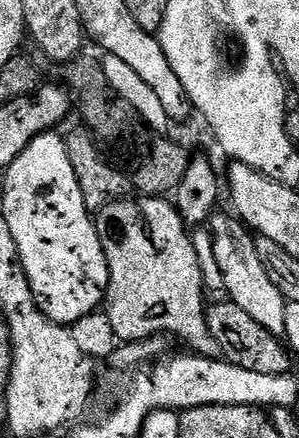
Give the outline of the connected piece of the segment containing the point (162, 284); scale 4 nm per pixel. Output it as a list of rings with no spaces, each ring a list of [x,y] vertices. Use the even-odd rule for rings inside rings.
[[[138,196],[117,200],[104,206],[94,216],[94,229],[98,232],[104,258],[108,262],[110,281],[104,297],[104,311],[119,341],[137,342],[151,336],[171,332],[187,344],[191,353],[211,358],[219,355],[218,343],[206,325],[207,305],[202,304],[202,271],[196,246],[189,236],[188,225],[182,221],[177,207],[169,199],[160,196]]]

